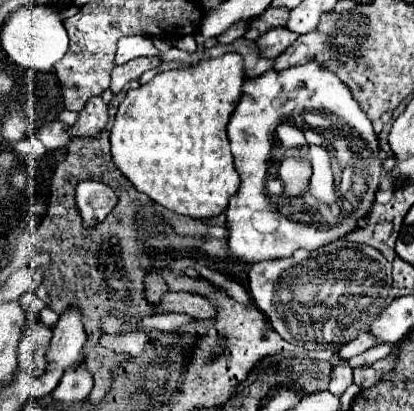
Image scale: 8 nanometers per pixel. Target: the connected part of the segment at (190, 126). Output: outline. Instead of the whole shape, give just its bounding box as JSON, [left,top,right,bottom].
[110,54,244,218]

